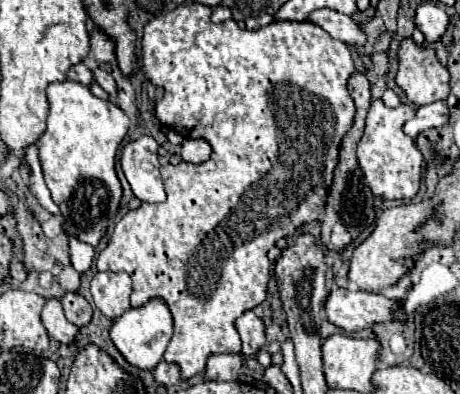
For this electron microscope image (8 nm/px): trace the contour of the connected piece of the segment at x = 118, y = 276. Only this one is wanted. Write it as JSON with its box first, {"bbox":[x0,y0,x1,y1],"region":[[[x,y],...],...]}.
{"bbox":[90,273,132,319],"region":[[[96,273],[90,281],[90,293],[94,305],[110,319],[118,319],[130,309],[132,279],[126,273]]]}

